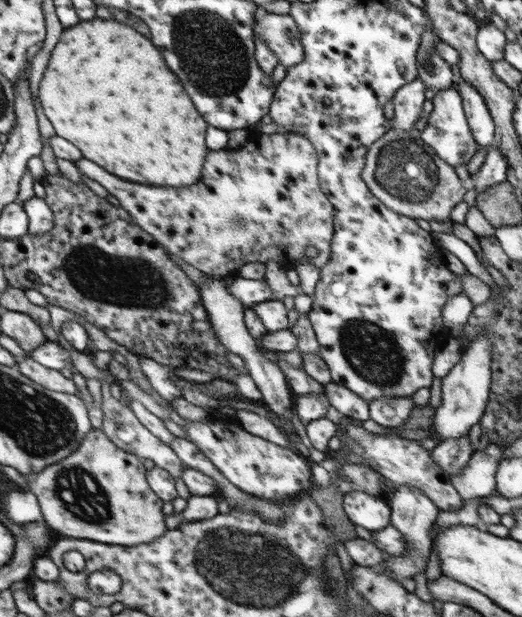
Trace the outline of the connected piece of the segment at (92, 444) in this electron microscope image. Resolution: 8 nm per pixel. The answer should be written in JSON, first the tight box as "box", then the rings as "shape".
{"box":[29,428,170,546],"shape":[[[96,428],[88,434],[80,449],[66,460],[52,464],[44,472],[34,472],[29,479],[29,490],[39,497],[45,520],[51,530],[78,539],[137,546],[152,543],[170,532],[166,525],[167,515],[164,513],[165,501],[151,486],[148,471],[139,455],[122,449],[104,430]]]}

